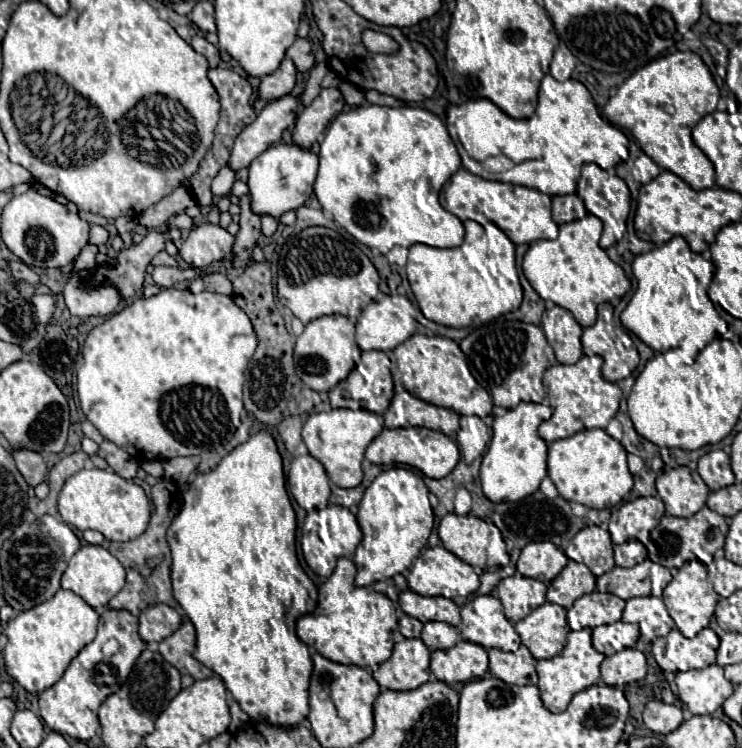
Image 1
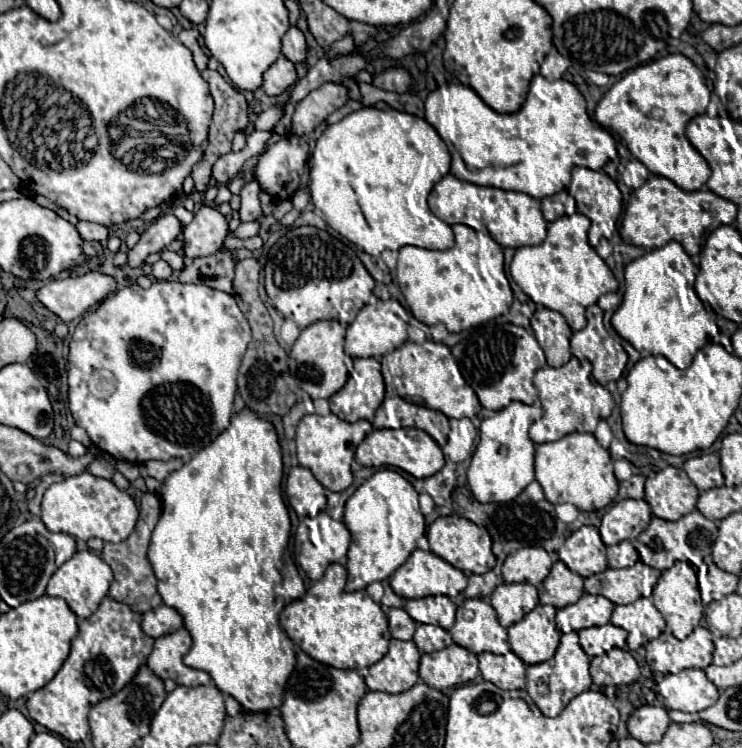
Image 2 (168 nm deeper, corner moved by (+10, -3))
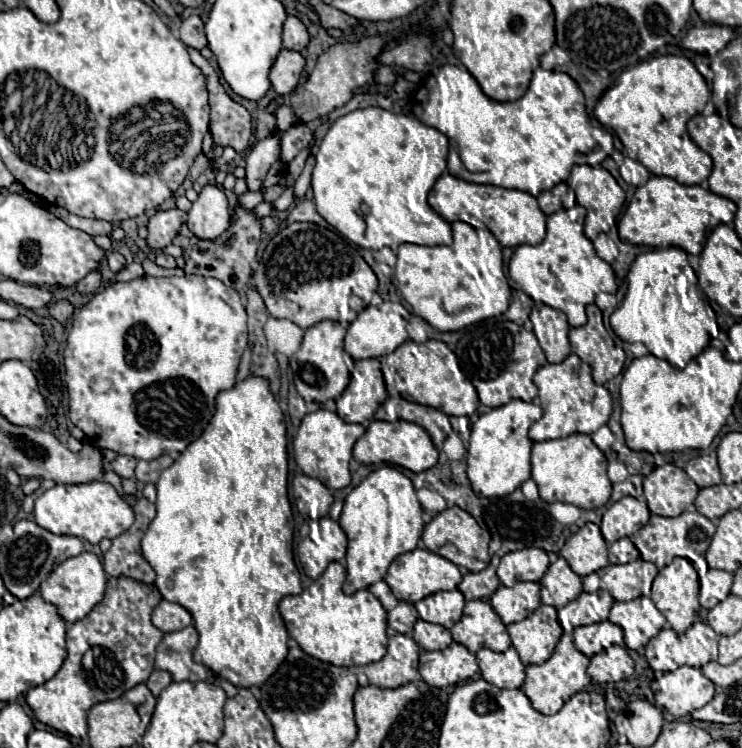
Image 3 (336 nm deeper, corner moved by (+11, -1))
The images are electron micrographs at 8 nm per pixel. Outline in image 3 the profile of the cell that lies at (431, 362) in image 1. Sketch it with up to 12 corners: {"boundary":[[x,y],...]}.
{"boundary":[[442,341],[379,361],[391,396],[470,416],[476,388]]}

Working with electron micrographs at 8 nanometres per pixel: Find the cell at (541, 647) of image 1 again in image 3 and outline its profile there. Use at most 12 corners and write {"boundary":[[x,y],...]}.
{"boundary":[[542,604],[508,624],[524,666],[542,664],[562,636],[556,608]]}

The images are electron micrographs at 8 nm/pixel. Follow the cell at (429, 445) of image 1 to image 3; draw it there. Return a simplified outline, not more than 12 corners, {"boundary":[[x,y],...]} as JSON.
{"boundary":[[372,420],[354,444],[362,464],[424,472],[438,462],[428,432]]}

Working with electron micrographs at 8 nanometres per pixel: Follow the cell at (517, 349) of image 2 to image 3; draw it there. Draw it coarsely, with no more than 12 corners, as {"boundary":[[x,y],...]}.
{"boundary":[[510,320],[472,324],[454,346],[482,404],[532,402],[546,356]]}

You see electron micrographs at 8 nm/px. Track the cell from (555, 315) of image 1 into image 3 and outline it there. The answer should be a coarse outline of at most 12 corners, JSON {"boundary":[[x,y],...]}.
{"boundary":[[536,302],[530,320],[548,362],[570,354],[562,310]]}

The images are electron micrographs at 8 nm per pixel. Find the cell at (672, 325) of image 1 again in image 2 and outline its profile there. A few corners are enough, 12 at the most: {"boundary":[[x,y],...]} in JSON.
{"boundary":[[677,242],[625,268],[615,332],[685,370],[719,333]]}

